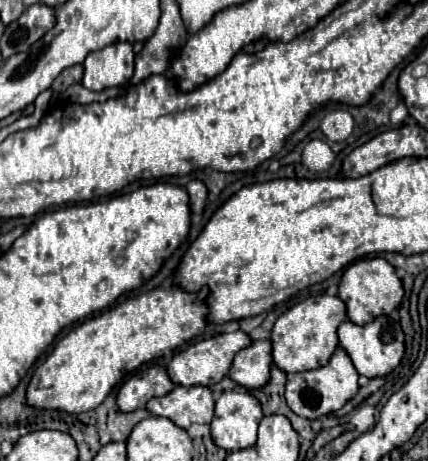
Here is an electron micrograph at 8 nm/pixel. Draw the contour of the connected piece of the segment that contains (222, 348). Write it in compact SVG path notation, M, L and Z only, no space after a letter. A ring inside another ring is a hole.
M243 331L219 333L219 335L213 335L209 339L201 339L201 341L193 343L193 345L189 345L187 349L179 351L171 359L171 363L167 365L169 379L175 385L185 385L185 387L191 387L191 385L213 385L213 383L221 381L227 375L235 353L241 351L243 347L247 347L247 343L251 343L251 339Z

